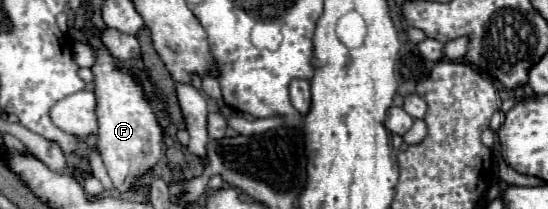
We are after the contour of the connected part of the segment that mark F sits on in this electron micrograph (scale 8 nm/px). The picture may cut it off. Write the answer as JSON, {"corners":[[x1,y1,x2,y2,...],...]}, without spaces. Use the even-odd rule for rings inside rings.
{"corners":[[90,35,90,45,94,47,98,59,92,67,96,83,96,115,98,115,98,151,108,169,114,187,120,193,128,193,140,177,144,177,162,157,162,129,156,121,152,105,148,105,140,83,124,69,118,69,114,57,100,45,98,37]]}

